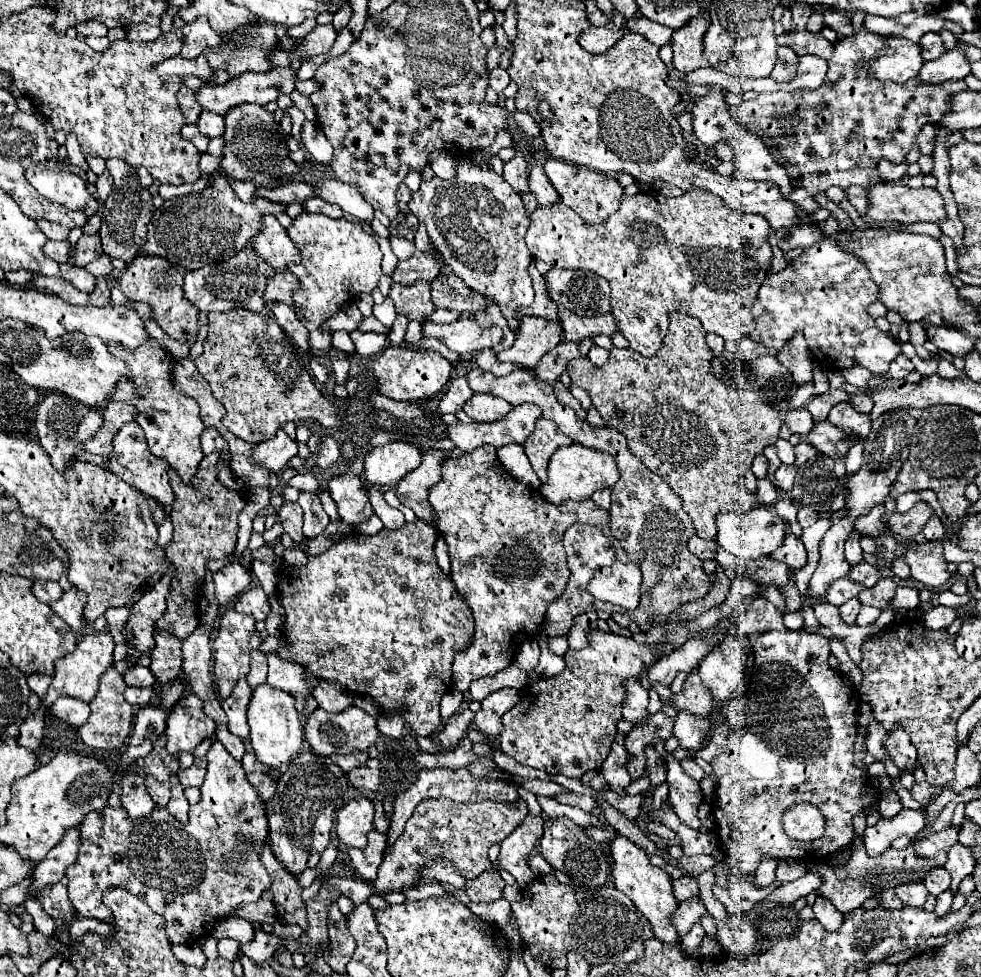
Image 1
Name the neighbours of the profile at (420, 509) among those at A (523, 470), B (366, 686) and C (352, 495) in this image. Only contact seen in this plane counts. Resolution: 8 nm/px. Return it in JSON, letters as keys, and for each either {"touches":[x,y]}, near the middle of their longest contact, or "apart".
{"A":"apart","B":{"touches":[424,520]},"C":"apart"}

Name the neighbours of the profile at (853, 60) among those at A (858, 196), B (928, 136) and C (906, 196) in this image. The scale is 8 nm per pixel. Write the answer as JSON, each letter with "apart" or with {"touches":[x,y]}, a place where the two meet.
{"A":{"touches":[856,184]},"B":{"touches":[921,129]},"C":{"touches":[873,185]}}

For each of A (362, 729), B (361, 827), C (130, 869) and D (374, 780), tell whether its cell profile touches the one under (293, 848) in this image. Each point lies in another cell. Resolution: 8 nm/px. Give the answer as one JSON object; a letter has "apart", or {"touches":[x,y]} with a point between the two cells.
{"A":{"touches":[318,754]},"B":{"touches":[338,810]},"C":{"touches":[267,822]},"D":{"touches":[348,781]}}

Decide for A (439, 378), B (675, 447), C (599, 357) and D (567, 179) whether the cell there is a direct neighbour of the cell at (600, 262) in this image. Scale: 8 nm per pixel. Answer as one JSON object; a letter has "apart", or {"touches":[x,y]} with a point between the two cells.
{"A":"apart","B":{"touches":[667,331]},"C":"apart","D":{"touches":[587,221]}}

